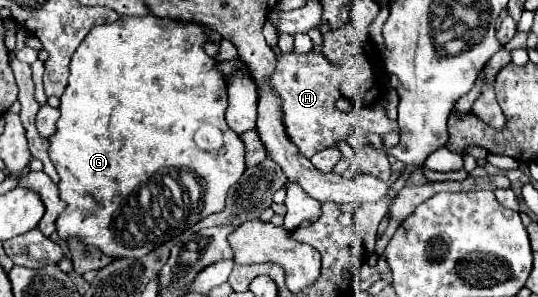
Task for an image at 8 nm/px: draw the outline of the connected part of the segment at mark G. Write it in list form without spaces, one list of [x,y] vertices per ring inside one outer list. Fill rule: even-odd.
[[[120,16],[114,24],[98,24],[98,28],[92,28],[92,32],[82,40],[82,44],[78,46],[78,50],[74,52],[72,60],[70,60],[70,78],[68,78],[68,86],[64,90],[64,94],[60,96],[60,120],[56,124],[56,132],[54,136],[50,136],[50,148],[48,148],[48,156],[54,162],[60,182],[58,182],[58,192],[60,192],[60,200],[66,202],[64,212],[58,216],[56,220],[56,230],[60,240],[80,240],[86,246],[96,246],[98,250],[102,250],[106,256],[112,258],[142,258],[146,254],[150,254],[152,250],[156,250],[158,246],[174,240],[176,236],[180,236],[188,226],[192,226],[194,222],[216,214],[222,210],[222,206],[226,204],[226,196],[228,190],[240,180],[242,172],[246,170],[244,164],[244,144],[240,140],[240,134],[236,134],[224,120],[224,112],[226,112],[226,84],[222,84],[222,76],[218,76],[218,62],[208,58],[208,54],[204,52],[204,44],[210,42],[210,36],[206,36],[206,26],[200,26],[196,22],[178,22],[178,20],[170,20],[170,18],[160,18],[160,16]],[[170,168],[188,168],[194,170],[196,176],[202,178],[202,186],[204,186],[204,196],[202,196],[202,210],[200,212],[190,212],[186,214],[186,210],[182,210],[170,196],[170,190],[162,184],[154,184],[154,180],[158,180],[158,176],[164,176],[164,172],[170,172]]]

